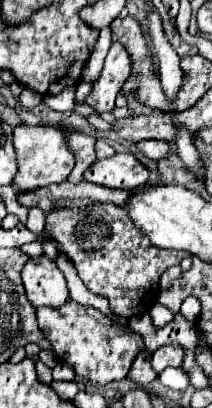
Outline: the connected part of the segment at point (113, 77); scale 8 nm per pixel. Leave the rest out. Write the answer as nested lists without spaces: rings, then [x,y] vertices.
[[[112,44],[104,60],[104,68],[98,80],[92,84],[92,92],[88,94],[84,104],[92,106],[100,114],[112,112],[118,90],[122,88],[122,82],[126,82],[128,76],[130,76],[130,58],[126,58],[126,50],[122,50],[118,44]]]

